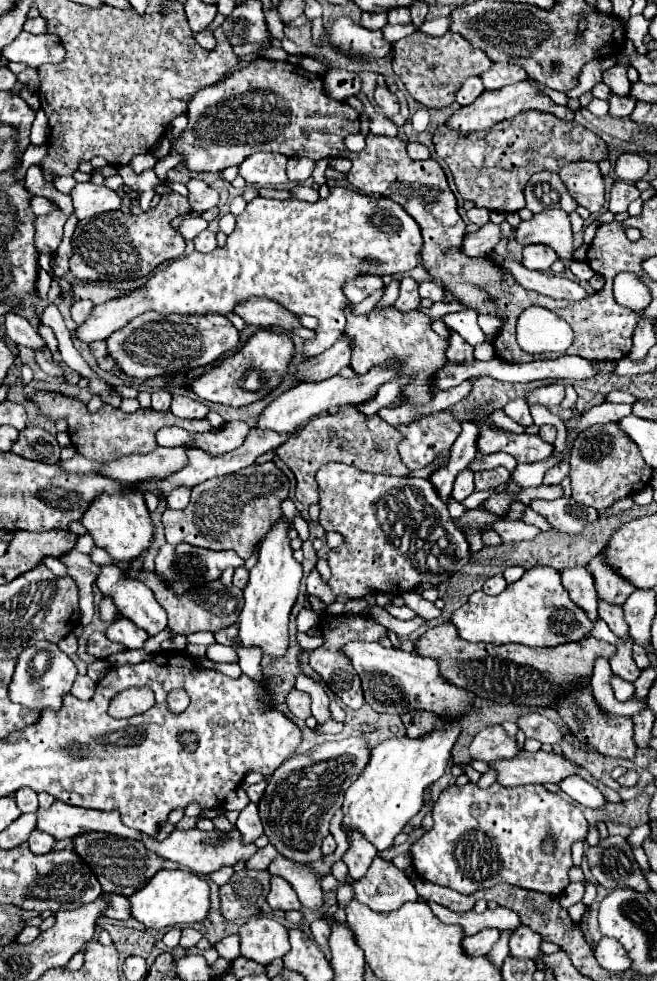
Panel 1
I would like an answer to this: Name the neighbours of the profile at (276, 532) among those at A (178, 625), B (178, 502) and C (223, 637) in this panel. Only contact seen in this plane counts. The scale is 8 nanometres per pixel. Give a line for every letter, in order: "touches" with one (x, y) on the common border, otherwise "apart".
A: touches (242, 605)
B: apart
C: touches (236, 634)

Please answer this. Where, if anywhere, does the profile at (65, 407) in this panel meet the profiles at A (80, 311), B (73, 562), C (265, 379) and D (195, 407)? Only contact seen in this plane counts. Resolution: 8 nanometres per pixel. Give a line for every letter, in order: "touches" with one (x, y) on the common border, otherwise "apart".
A: apart
B: apart
C: apart
D: touches (185, 418)

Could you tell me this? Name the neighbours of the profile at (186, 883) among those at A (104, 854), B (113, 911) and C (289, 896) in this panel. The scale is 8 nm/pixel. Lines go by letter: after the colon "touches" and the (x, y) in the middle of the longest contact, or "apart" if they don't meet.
A: touches (145, 883)
B: touches (128, 907)
C: apart

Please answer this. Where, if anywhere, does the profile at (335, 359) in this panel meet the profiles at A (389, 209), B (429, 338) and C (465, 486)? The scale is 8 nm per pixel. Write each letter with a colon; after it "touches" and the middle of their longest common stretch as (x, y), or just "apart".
A: touches (326, 349)
B: touches (350, 347)
C: apart

